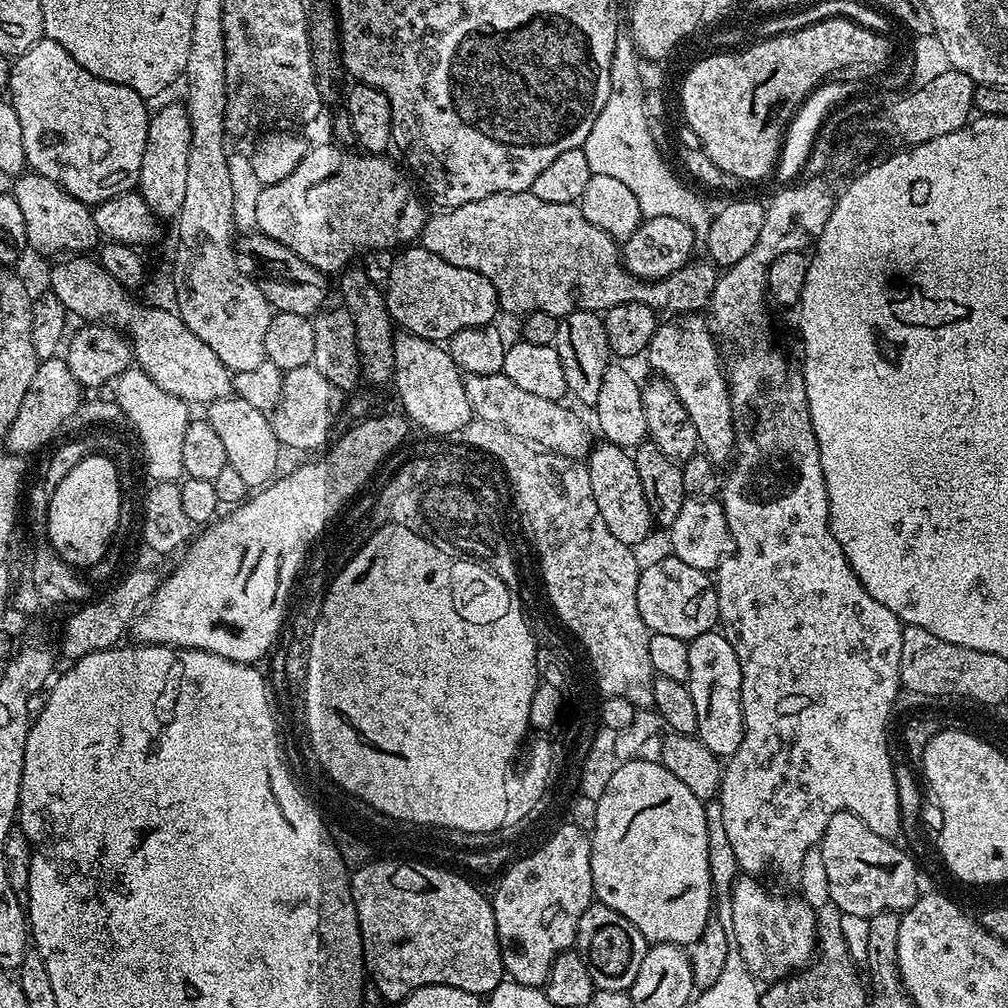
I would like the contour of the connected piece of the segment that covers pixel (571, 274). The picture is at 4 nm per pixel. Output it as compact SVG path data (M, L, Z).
M531 190L527 192L499 192L498 194L490 194L490 198L478 198L478 202L466 202L466 206L440 210L437 213L437 216L429 215L425 219L424 229L420 231L419 247L430 250L430 254L438 254L438 258L450 262L450 266L462 266L466 270L474 270L485 276L494 286L500 308L503 311L513 312L517 318L523 318L530 312L545 312L557 318L571 312L599 312L603 314L609 312L614 306L622 306L622 302L642 302L657 310L665 308L668 314L696 314L707 309L712 302L714 286L718 277L717 265L711 262L703 262L704 264L689 262L686 266L682 266L682 270L674 270L674 274L661 280L639 280L637 276L626 270L622 259L621 245L610 234L606 234L606 230L602 230L598 226L594 226L594 222L590 222L586 218L586 214L582 214L579 203L542 202L542 198L534 198Z

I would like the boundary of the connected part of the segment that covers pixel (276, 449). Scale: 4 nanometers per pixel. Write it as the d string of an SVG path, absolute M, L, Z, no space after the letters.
M235 394L212 401L207 405L206 412L208 424L214 426L214 434L218 434L222 447L226 450L228 464L238 470L238 475L246 481L246 486L250 490L259 490L272 483L281 471L282 445L274 434L269 413L257 410L250 406L250 402Z

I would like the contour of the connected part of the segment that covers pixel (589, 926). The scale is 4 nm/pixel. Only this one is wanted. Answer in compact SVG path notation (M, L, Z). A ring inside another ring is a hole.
M594 902L578 918L576 931L575 951L586 962L586 970L590 970L590 978L597 990L614 990L615 992L628 992L634 978L638 978L638 970L642 966L642 958L646 958L650 942L618 910L610 910L610 906Z

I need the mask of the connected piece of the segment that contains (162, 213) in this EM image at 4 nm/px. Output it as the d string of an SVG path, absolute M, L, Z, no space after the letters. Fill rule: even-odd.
M170 104L151 115L147 128L146 150L142 150L140 167L140 197L161 218L179 217L180 207L186 198L186 170L190 166L190 142L193 132L187 109Z

